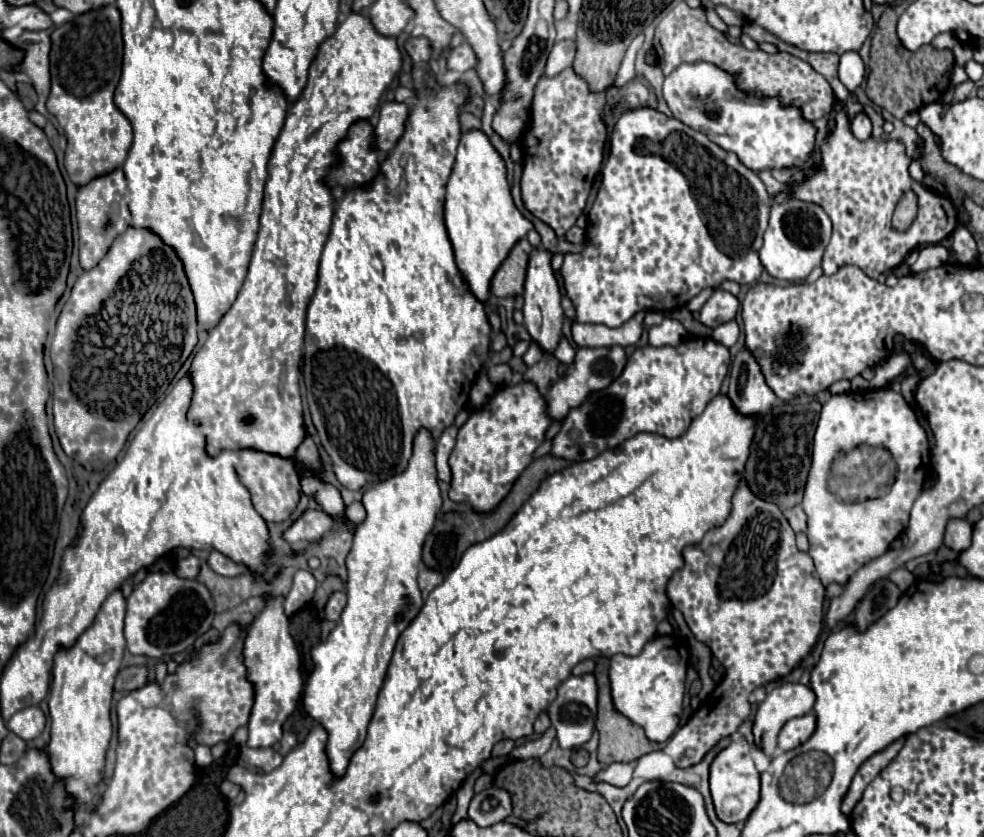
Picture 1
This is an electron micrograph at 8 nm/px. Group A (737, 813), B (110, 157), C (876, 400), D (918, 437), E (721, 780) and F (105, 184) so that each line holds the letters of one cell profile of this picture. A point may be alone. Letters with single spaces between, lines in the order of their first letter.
A E
B
C D
F

